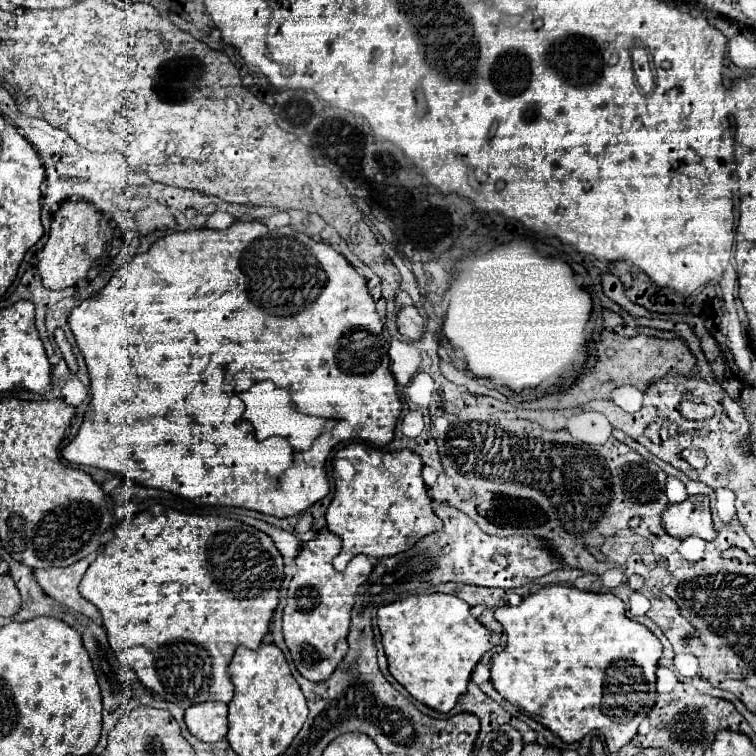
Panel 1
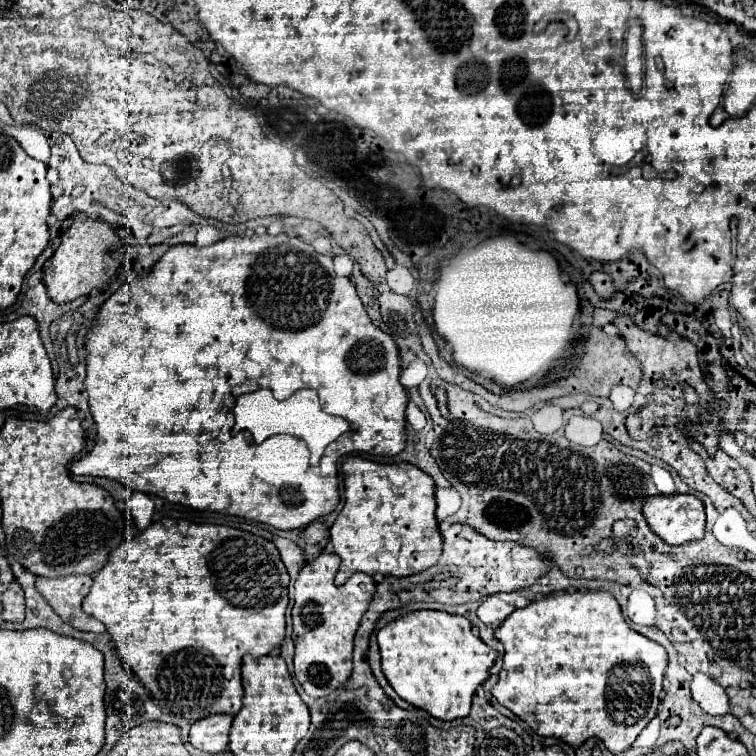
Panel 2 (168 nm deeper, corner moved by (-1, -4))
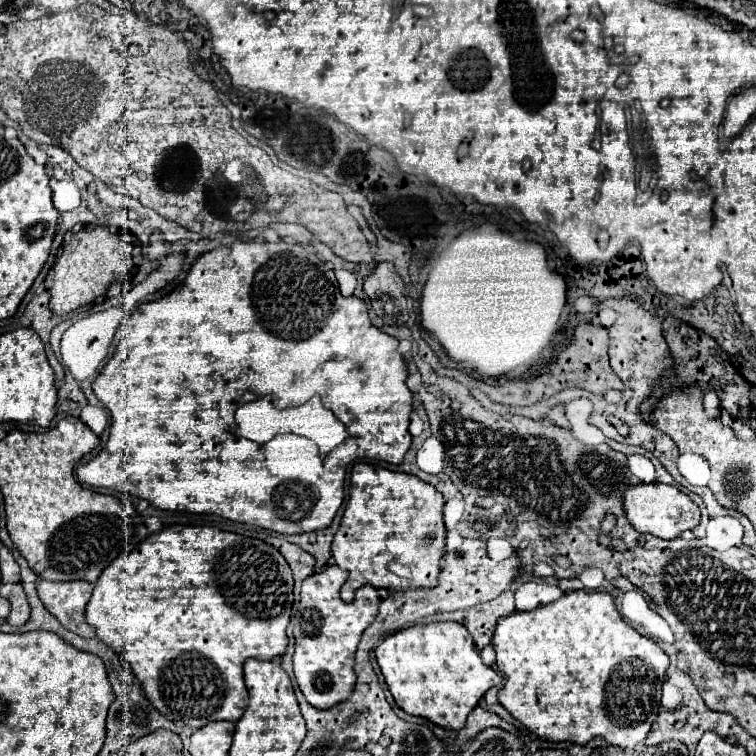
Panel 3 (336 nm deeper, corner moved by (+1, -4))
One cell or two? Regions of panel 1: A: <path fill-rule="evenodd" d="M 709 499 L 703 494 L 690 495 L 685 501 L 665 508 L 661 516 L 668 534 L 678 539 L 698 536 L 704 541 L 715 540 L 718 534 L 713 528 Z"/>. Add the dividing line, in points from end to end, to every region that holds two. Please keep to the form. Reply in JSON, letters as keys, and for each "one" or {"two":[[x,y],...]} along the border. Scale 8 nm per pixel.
{"A":"one"}

